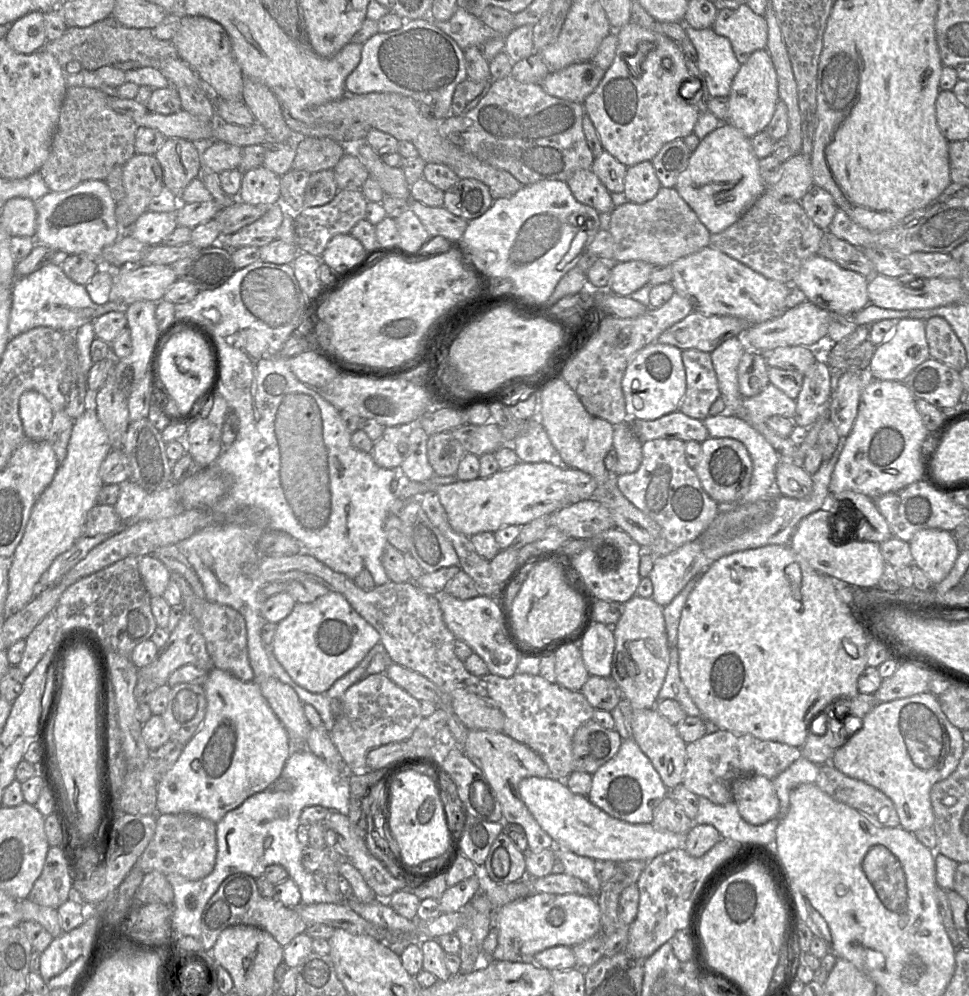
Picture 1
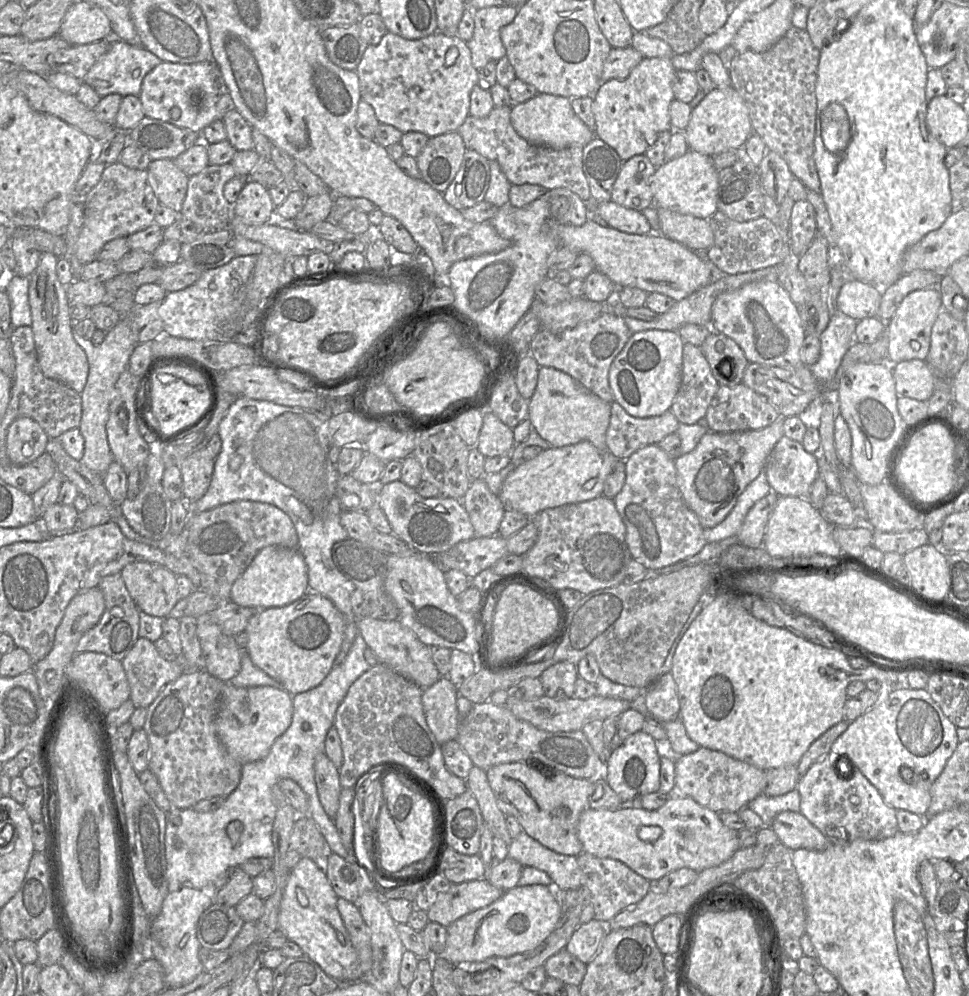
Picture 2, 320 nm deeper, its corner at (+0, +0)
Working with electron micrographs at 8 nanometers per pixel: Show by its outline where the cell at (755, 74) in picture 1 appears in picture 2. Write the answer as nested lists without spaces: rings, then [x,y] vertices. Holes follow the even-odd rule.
[[[732,84],[724,88],[716,87],[710,91],[692,110],[689,124],[685,129],[689,148],[708,156],[743,146],[752,132],[754,131],[749,108]]]

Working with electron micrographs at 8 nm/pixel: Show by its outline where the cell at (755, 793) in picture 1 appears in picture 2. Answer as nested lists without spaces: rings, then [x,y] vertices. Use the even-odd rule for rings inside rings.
[[[800,811],[779,813],[774,818],[771,828],[778,836],[779,842],[791,850],[822,851],[831,845],[831,841]]]

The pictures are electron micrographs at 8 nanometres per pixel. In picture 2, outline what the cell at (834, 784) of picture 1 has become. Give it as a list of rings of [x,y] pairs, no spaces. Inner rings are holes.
[[[829,752],[800,777],[797,785],[801,797],[800,812],[831,844],[849,844],[856,839],[881,840],[896,834],[896,810],[884,802],[877,788],[859,769],[851,763],[847,769],[839,767],[839,758],[838,754]]]

